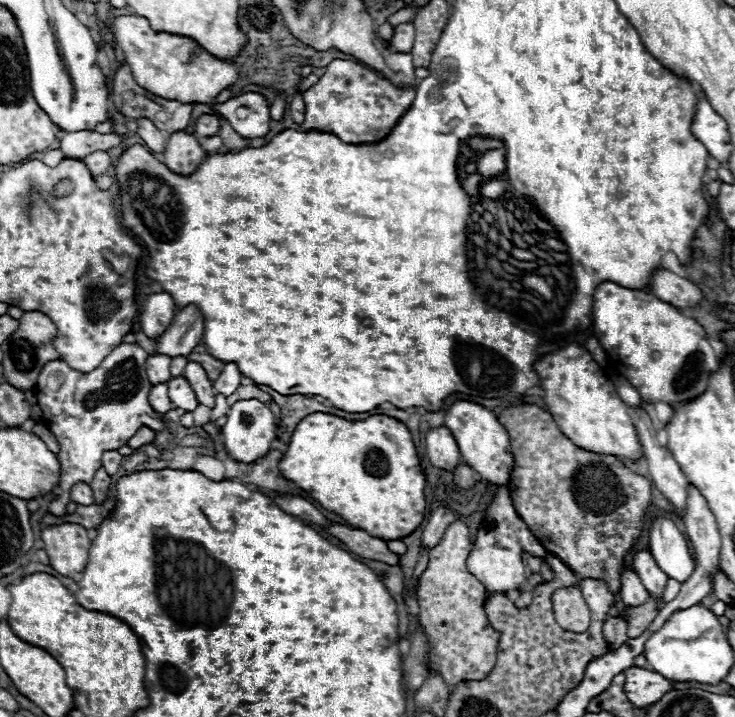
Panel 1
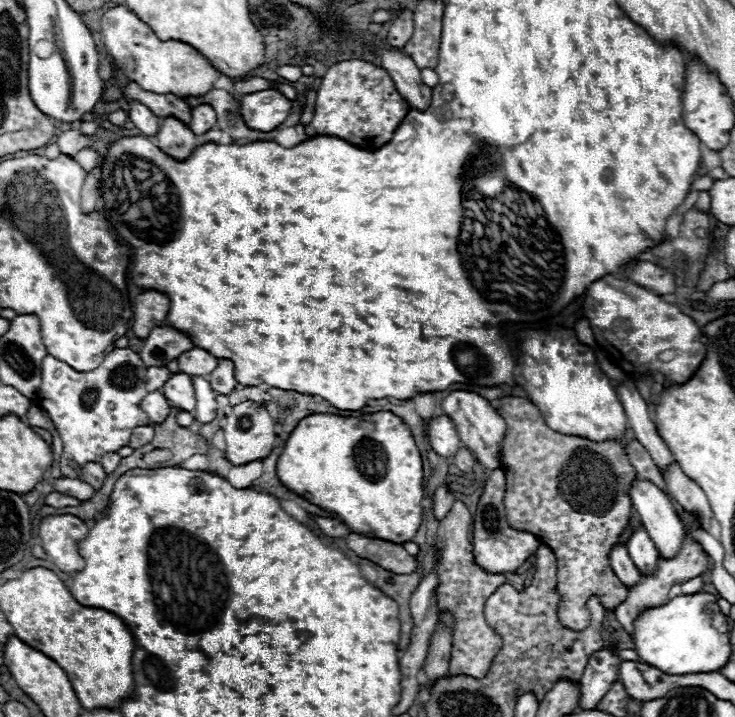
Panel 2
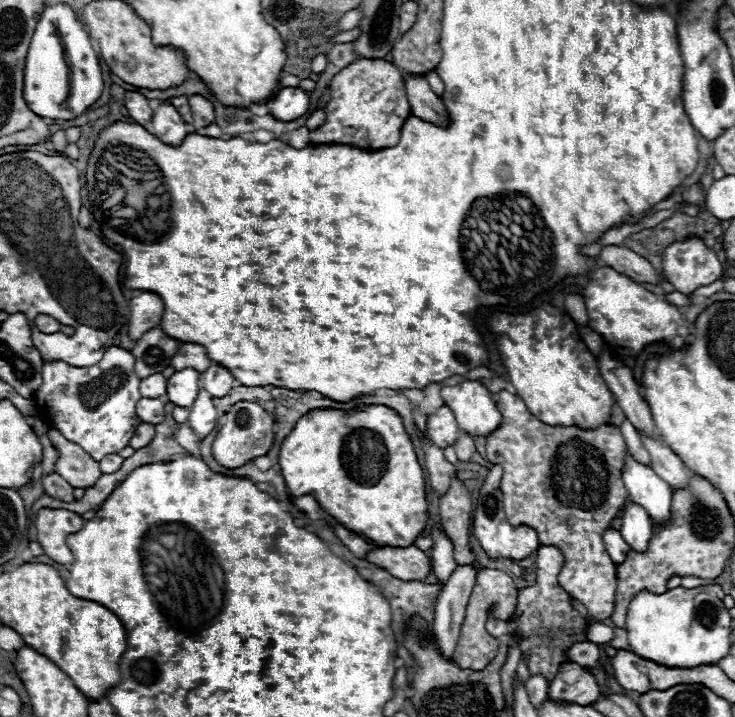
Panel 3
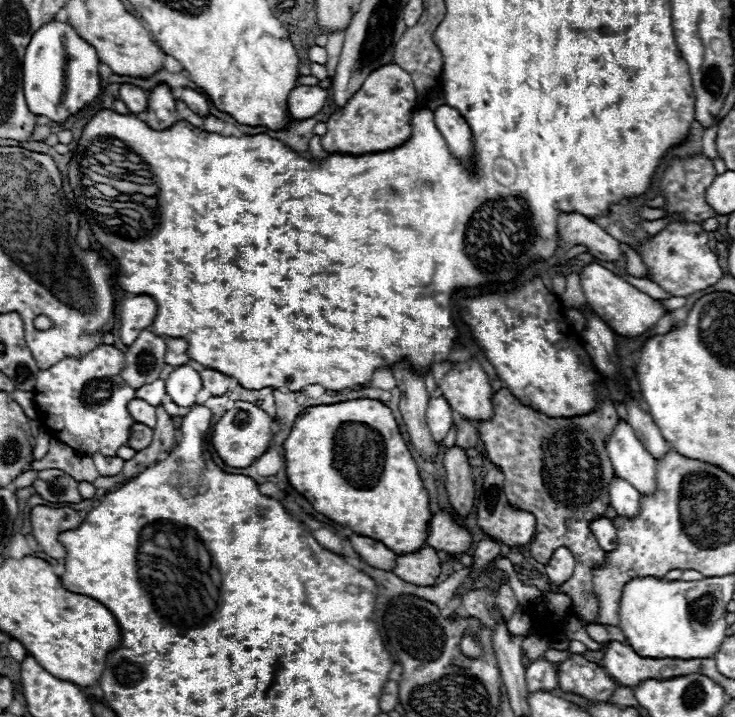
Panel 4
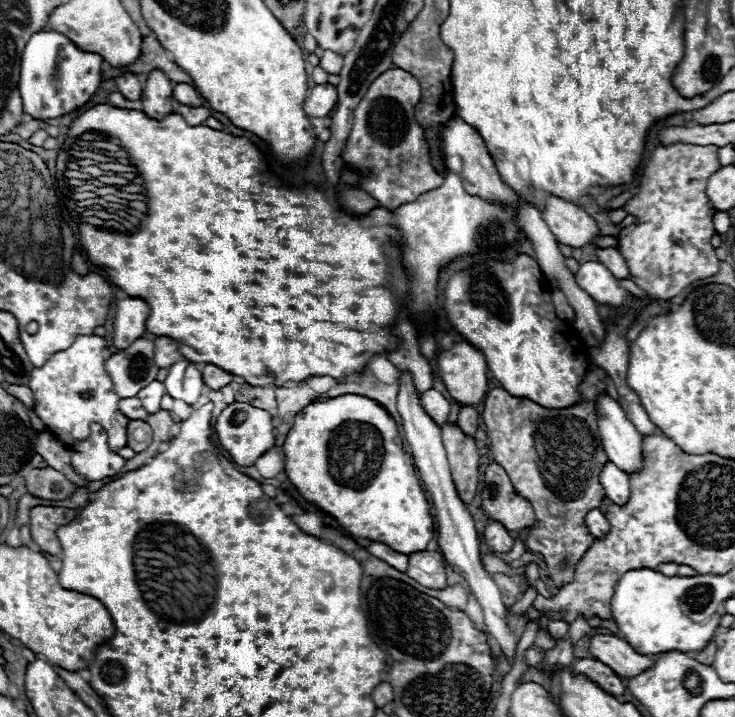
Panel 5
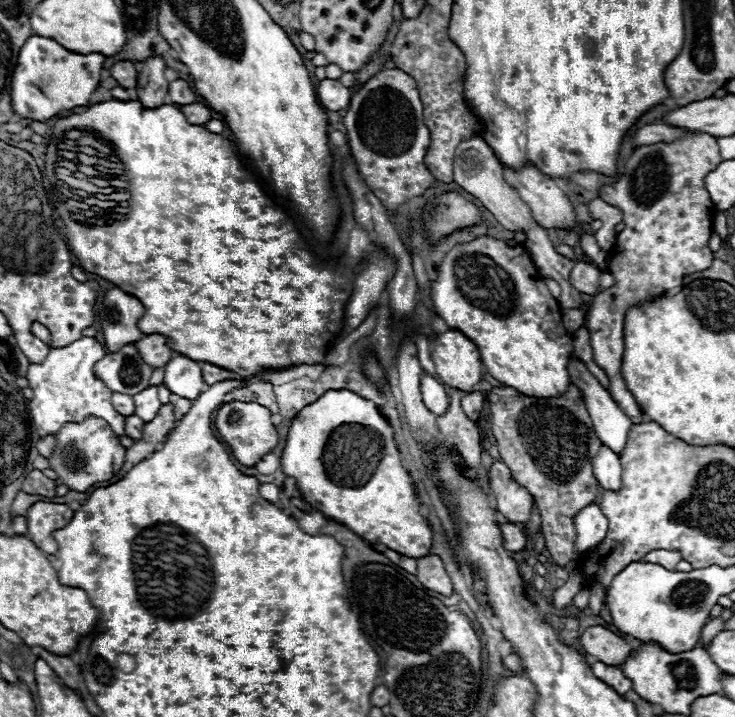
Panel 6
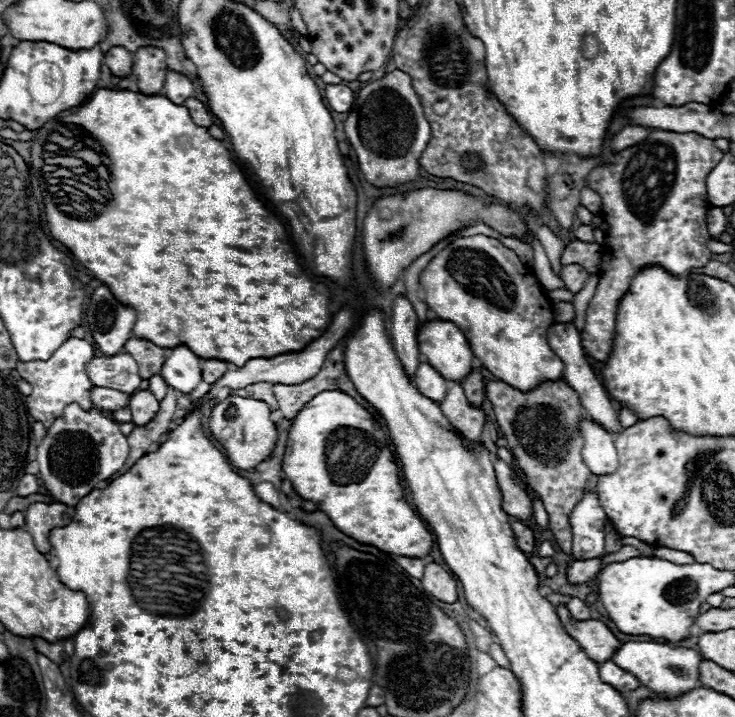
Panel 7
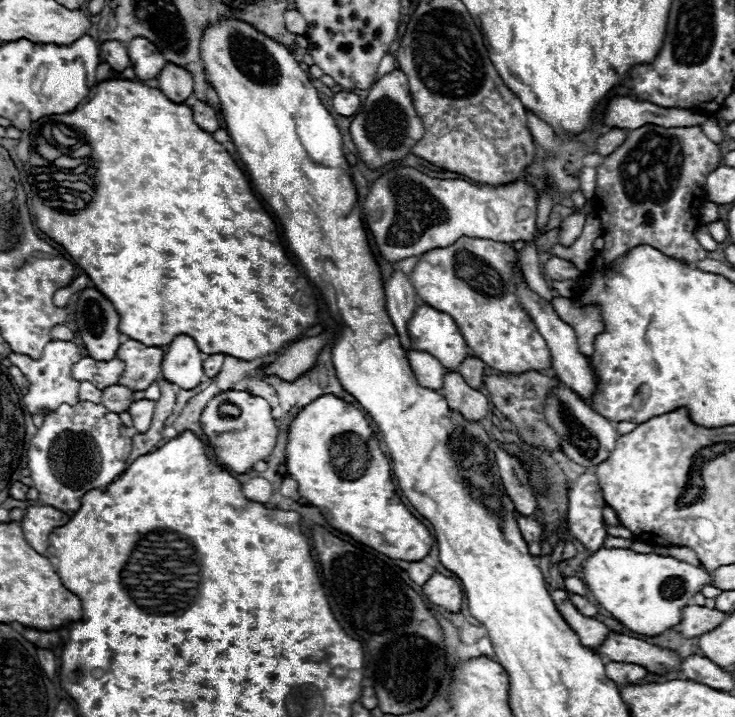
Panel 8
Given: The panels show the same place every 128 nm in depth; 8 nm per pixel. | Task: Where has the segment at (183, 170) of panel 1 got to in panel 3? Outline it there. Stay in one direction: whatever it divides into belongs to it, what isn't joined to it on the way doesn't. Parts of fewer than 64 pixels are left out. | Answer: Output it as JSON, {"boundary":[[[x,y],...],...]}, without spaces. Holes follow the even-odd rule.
{"boundary":[[[168,102],[162,104],[154,112],[152,124],[148,124],[146,128],[150,134],[160,138],[168,146],[180,146],[184,142],[184,138],[190,134],[188,124],[180,118],[176,108],[172,108],[172,104],[168,104]]]}

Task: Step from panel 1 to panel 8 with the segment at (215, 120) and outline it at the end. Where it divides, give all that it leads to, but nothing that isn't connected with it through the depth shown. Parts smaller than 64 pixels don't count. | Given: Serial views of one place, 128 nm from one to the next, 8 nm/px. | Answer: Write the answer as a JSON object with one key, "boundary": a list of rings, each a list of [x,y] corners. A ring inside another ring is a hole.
{"boundary":[[[166,64],[158,76],[158,88],[168,100],[180,104],[192,94],[192,74],[184,72],[184,68],[176,68],[176,64]]]}

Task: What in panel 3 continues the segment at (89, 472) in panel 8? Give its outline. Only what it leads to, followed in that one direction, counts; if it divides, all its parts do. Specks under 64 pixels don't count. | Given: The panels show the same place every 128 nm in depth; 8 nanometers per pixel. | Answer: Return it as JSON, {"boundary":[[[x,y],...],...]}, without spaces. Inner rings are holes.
{"boundary":[[[118,454],[116,456],[104,456],[100,460],[100,470],[104,474],[112,474],[112,472],[116,472],[116,468],[120,468],[120,464],[122,464],[122,458]]]}

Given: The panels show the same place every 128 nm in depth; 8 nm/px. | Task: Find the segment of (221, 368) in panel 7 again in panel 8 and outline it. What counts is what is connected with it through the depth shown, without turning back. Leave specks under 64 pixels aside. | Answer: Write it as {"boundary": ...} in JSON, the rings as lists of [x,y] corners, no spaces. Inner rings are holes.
{"boundary":[[[210,354],[204,358],[204,374],[208,378],[214,378],[220,368],[222,368],[222,362],[224,362],[224,354]]]}

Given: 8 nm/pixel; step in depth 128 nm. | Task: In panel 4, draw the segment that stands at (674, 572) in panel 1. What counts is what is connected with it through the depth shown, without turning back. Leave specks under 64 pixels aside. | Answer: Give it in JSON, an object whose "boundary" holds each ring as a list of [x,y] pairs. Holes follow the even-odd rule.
{"boundary":[[[622,420],[608,440],[608,456],[618,478],[632,484],[642,496],[656,492],[656,460]]]}

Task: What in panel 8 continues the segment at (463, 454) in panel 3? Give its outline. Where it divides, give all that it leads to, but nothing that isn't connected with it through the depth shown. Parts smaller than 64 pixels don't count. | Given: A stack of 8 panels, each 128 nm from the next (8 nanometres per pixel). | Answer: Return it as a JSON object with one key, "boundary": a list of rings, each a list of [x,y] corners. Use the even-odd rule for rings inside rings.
{"boundary":[[[466,358],[460,364],[458,372],[464,376],[464,380],[466,380],[466,384],[470,388],[480,390],[480,388],[484,388],[484,368],[486,368],[486,364],[482,360],[478,360],[478,358]]]}

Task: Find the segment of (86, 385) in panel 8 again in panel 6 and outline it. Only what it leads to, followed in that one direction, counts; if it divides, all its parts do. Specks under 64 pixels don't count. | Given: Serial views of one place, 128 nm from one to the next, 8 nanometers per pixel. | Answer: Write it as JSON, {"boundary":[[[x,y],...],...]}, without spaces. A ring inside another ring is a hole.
{"boundary":[[[114,392],[114,394],[112,394],[112,406],[114,406],[116,412],[120,412],[122,416],[132,416],[132,414],[136,414],[136,412],[134,412],[134,398],[128,396],[128,394],[118,394],[118,392]]]}

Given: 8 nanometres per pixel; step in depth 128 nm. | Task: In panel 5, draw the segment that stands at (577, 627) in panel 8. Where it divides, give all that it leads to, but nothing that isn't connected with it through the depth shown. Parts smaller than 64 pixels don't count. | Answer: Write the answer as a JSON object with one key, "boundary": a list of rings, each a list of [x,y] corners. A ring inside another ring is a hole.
{"boundary":[[[596,634],[590,640],[590,652],[602,664],[608,664],[620,678],[632,678],[656,664],[652,656],[638,654],[626,640]]]}

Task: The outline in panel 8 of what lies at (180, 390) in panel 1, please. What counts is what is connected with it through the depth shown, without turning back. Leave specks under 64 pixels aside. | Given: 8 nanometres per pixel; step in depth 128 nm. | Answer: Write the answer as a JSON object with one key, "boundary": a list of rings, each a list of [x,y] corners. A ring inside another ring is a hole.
{"boundary":[[[176,336],[168,348],[164,348],[164,364],[162,364],[162,378],[190,390],[204,382],[202,370],[202,352],[198,350],[196,342],[190,336]]]}

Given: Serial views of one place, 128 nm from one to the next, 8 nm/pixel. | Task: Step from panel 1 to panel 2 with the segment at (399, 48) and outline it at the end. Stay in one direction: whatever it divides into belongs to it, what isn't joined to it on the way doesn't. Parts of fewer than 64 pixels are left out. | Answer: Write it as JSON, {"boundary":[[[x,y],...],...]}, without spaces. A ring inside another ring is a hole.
{"boundary":[[[404,10],[404,12],[394,20],[394,24],[390,26],[386,42],[388,42],[392,48],[404,48],[406,42],[412,38],[412,32],[414,32],[412,10]]]}

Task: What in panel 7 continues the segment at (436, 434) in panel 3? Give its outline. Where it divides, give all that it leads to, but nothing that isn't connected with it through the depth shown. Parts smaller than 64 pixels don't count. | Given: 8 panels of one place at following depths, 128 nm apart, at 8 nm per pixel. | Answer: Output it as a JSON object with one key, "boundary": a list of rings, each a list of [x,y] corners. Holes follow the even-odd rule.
{"boundary":[[[426,362],[420,364],[416,370],[416,388],[422,396],[430,398],[436,404],[442,404],[446,392],[448,392],[448,382]]]}

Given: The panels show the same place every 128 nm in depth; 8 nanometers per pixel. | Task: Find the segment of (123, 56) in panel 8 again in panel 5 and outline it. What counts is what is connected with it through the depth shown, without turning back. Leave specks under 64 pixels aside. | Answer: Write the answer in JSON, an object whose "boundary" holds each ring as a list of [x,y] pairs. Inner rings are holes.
{"boundary":[[[124,74],[124,76],[116,78],[116,84],[118,84],[118,92],[126,100],[140,100],[142,98],[142,86],[140,86],[140,82],[138,82],[136,76]]]}

